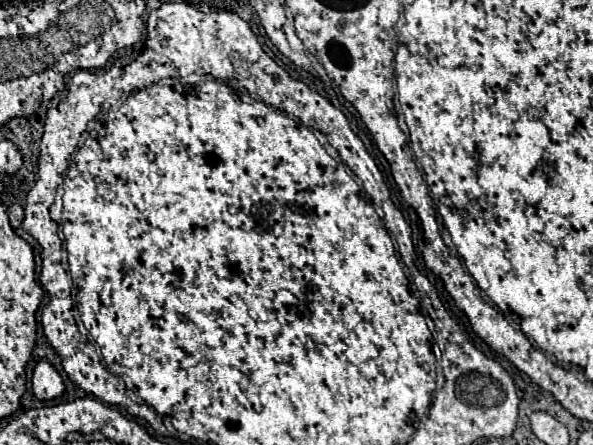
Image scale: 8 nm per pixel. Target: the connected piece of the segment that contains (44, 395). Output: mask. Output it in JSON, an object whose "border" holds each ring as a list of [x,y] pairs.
{"border":[[[38,362],[32,376],[32,392],[38,400],[54,400],[62,396],[66,384],[64,378],[50,362]]]}

